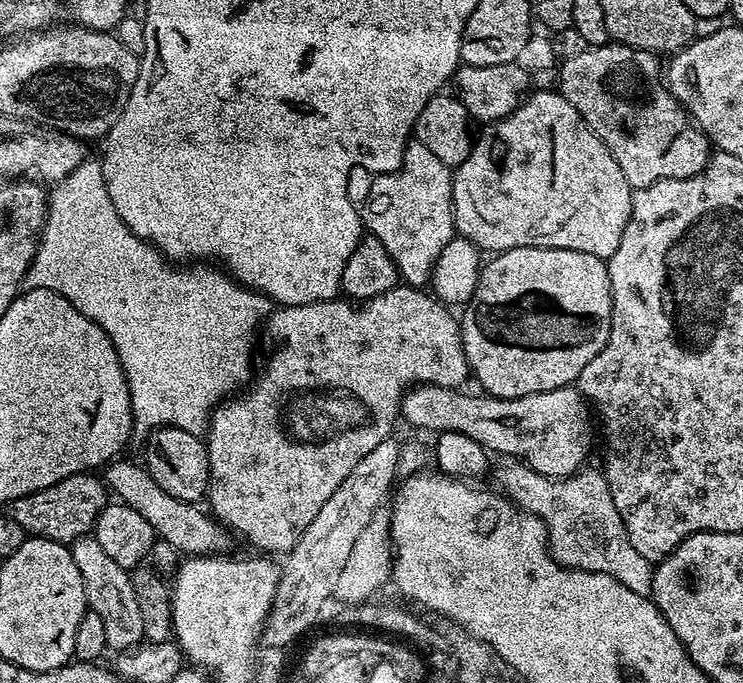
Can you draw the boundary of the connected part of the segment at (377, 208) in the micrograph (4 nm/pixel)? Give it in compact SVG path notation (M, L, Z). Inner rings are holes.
M412 138L404 147L400 169L373 175L368 197L364 205L359 205L367 235L386 246L386 254L394 258L400 280L413 288L423 289L431 281L438 254L454 239L452 174L449 164L422 146L420 140Z

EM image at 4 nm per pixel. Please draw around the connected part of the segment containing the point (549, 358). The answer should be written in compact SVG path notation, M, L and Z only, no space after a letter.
M515 248L495 253L492 260L483 265L472 299L463 309L464 316L460 320L460 337L464 343L464 353L468 359L471 375L481 384L483 391L489 396L497 396L503 400L522 398L526 394L538 394L546 390L558 390L575 385L580 379L582 370L590 358L594 358L606 346L606 338L612 325L612 291L610 290L610 274L608 265L594 254L582 254L578 250L558 250L557 248Z

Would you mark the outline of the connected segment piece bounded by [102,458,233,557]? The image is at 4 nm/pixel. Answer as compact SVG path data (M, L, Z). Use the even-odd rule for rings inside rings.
M117 458L103 469L102 479L108 485L111 495L119 503L130 506L150 522L150 526L156 531L159 539L170 542L177 553L189 556L214 556L227 553L227 548L231 546L233 537L229 529L225 528L215 516L207 511L203 512L203 507L195 504L187 504L178 498L170 498L154 478L150 478L148 469L136 464L132 460ZM232 539L232 540L231 540Z

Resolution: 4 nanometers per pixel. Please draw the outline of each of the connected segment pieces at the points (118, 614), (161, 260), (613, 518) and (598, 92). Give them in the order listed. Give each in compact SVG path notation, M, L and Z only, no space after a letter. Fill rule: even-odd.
M95 535L80 536L70 547L74 558L74 566L78 566L78 574L82 574L88 608L96 612L98 618L102 618L103 624L106 625L106 638L109 645L116 650L130 649L139 645L144 640L142 614L139 612L138 602L134 598L134 586L132 585L129 569L118 566L118 562L114 562L114 558L107 556L106 550L102 550L102 546L98 546Z
M85 158L78 166L78 170L74 170L65 180L59 181L53 188L56 189L51 189L48 197L44 228L36 242L34 258L30 262L27 274L24 275L24 284L28 288L45 288L62 294L62 298L66 298L79 312L86 314L86 318L90 318L98 326L102 326L102 330L108 335L110 342L114 342L114 350L118 354L120 365L126 374L130 402L132 403L132 422L137 429L181 428L187 432L203 433L208 427L212 413L220 407L222 401L239 393L253 379L252 343L256 340L256 327L259 324L261 327L267 321L274 308L273 301L269 300L267 295L253 292L251 288L245 288L243 284L233 280L227 271L221 270L219 267L177 266L175 263L169 262L153 244L135 236L126 226L126 222L122 222L122 218L118 218L118 210L114 210L114 206L110 202L110 194L106 190L104 171L99 159Z
M513 456L503 457L499 462L499 487L503 495L544 523L548 531L548 551L562 567L610 574L610 578L622 582L622 586L634 590L634 594L648 596L651 593L653 561L642 558L642 554L630 546L626 526L618 514L618 506L614 506L603 471L594 472L588 466L572 476L558 477L538 474L538 470Z
M609 42L585 47L584 51L574 54L574 58L559 65L560 95L570 102L570 106L574 106L574 110L578 110L586 126L602 138L610 154L614 154L614 162L622 166L622 174L626 174L626 182L633 190L645 188L659 180L690 178L706 168L710 159L710 141L704 131L697 128L696 121L672 97L667 87L656 81L662 76L662 64L656 60L659 60L657 53Z

